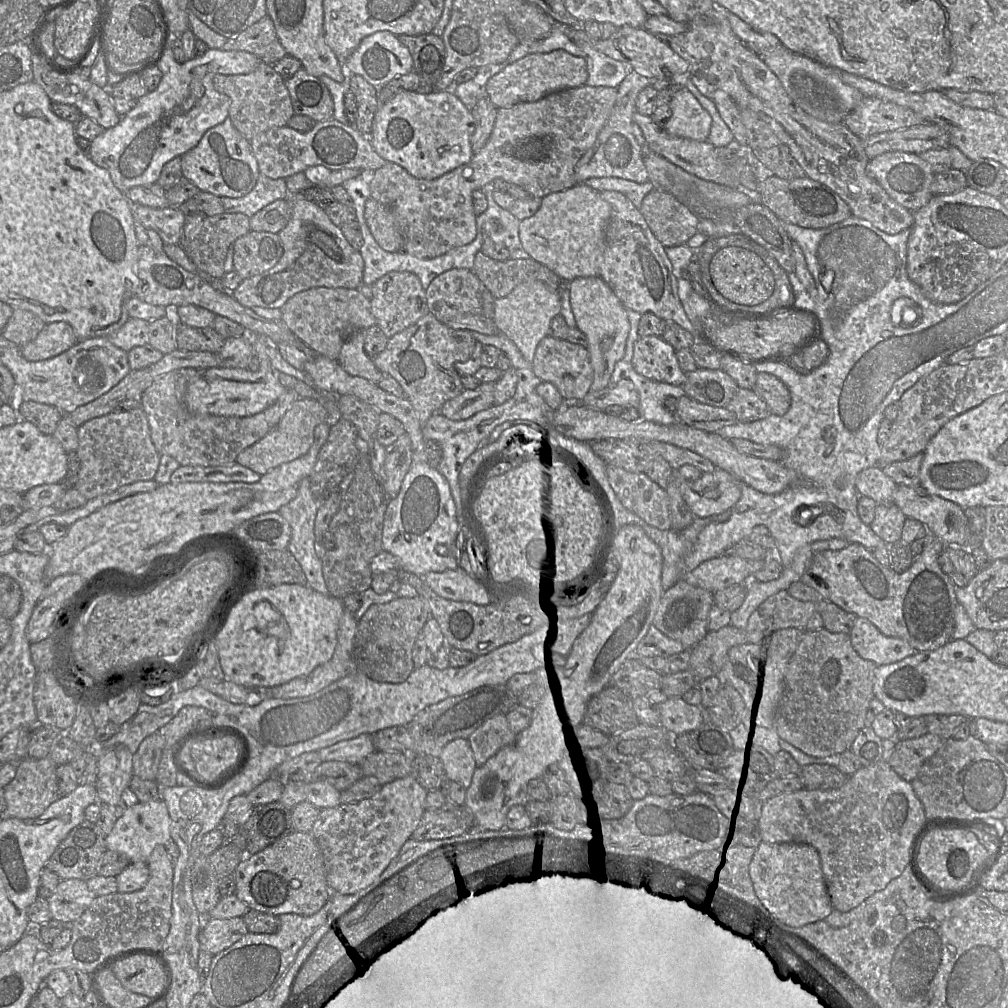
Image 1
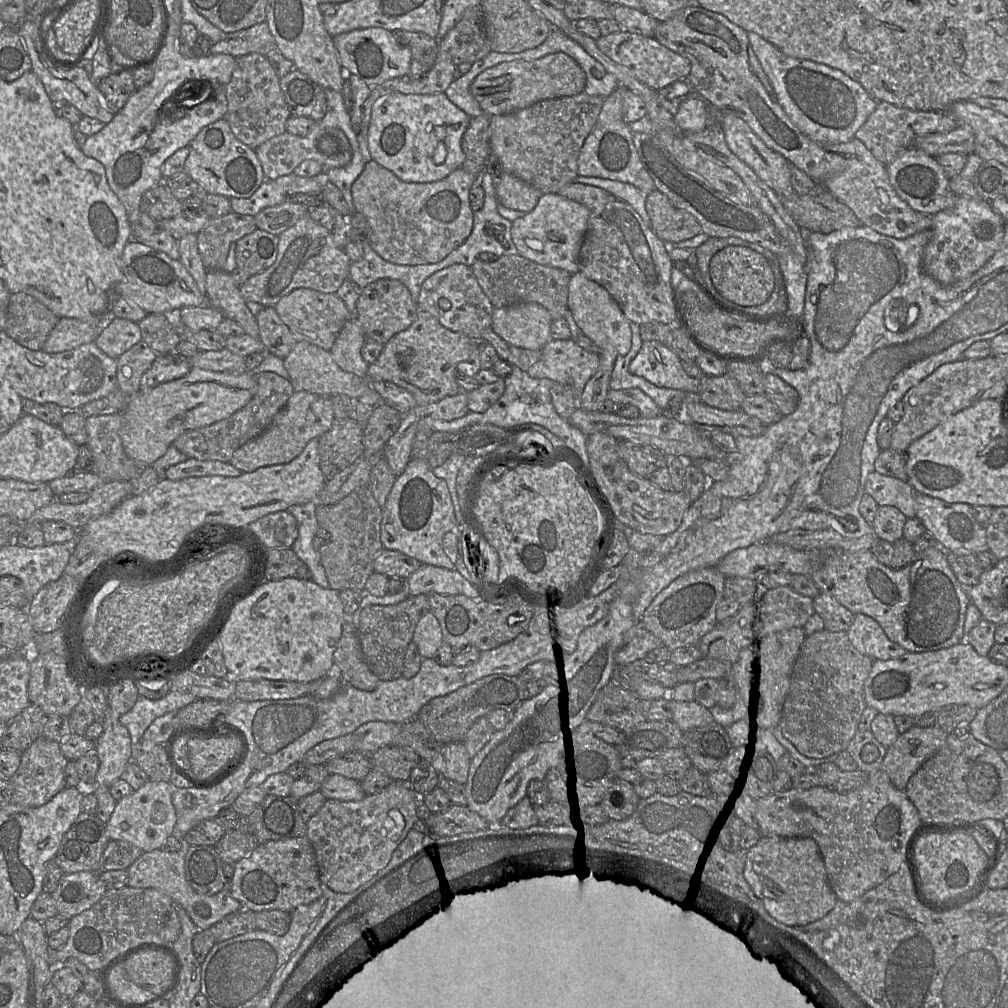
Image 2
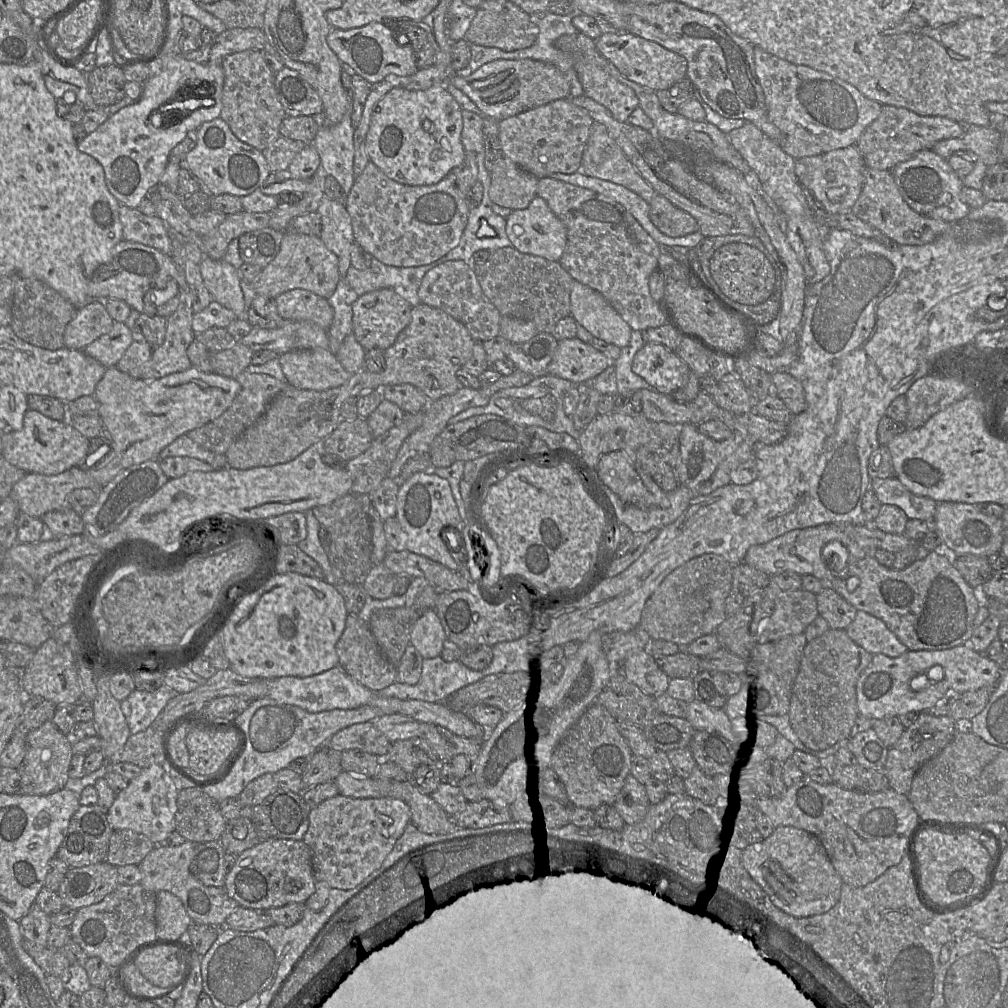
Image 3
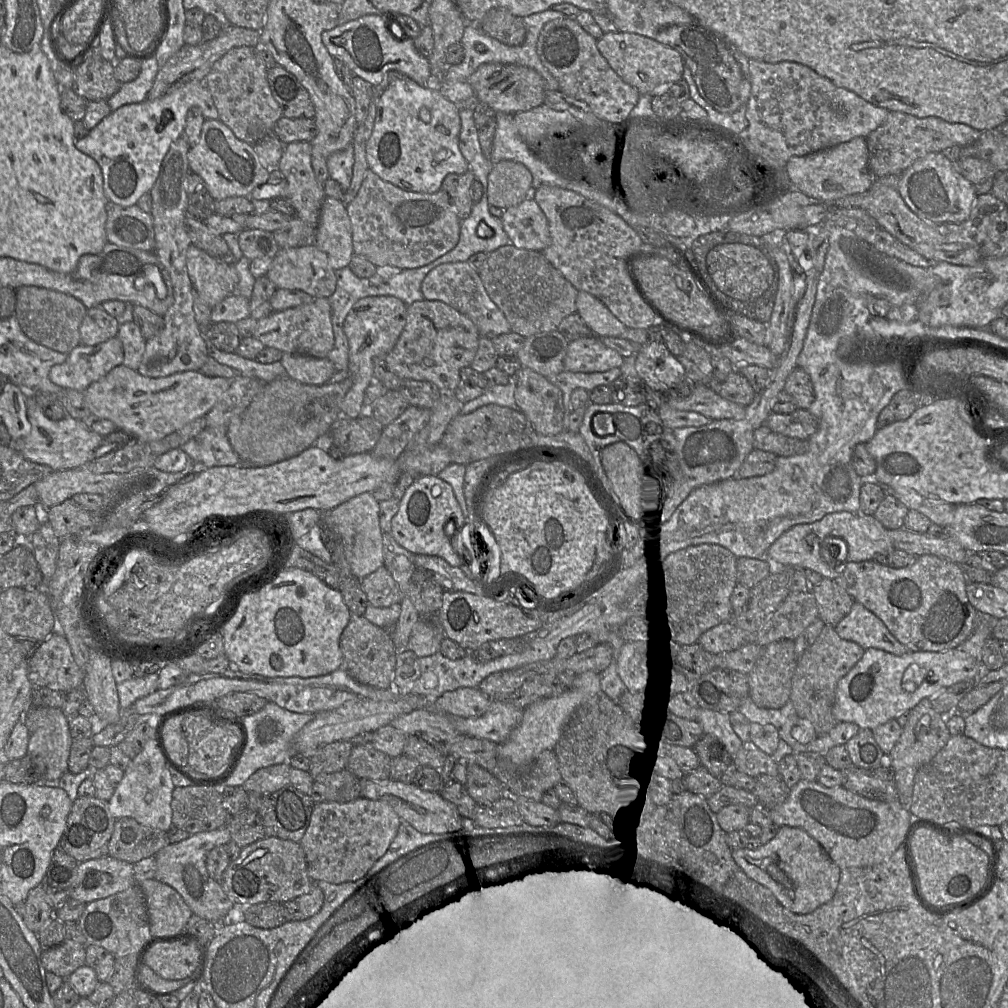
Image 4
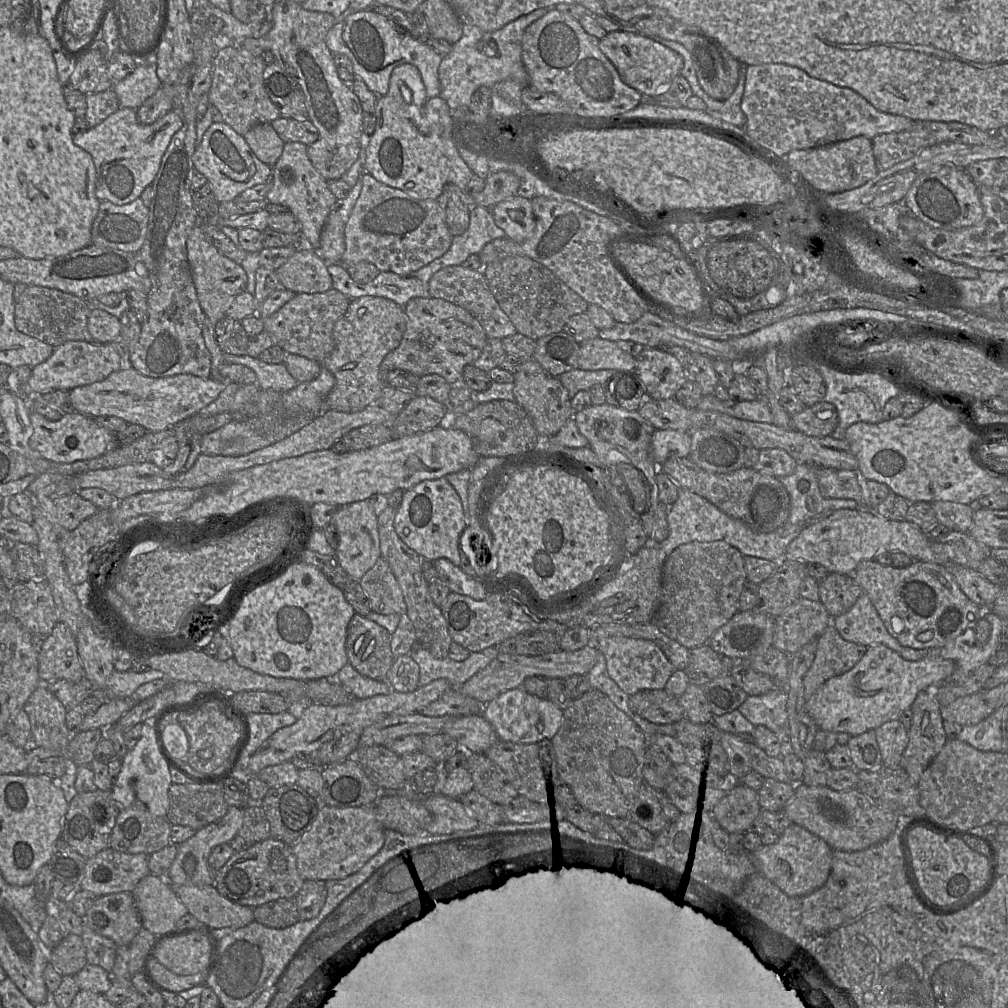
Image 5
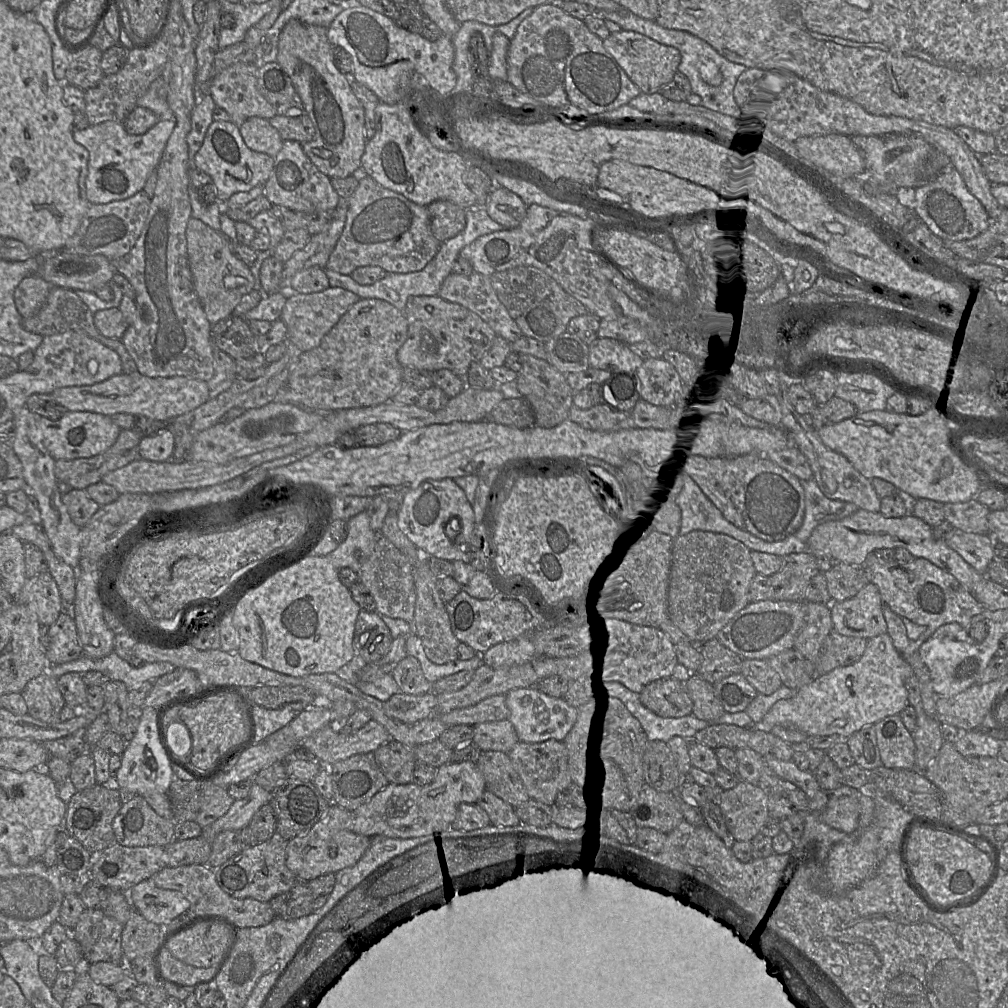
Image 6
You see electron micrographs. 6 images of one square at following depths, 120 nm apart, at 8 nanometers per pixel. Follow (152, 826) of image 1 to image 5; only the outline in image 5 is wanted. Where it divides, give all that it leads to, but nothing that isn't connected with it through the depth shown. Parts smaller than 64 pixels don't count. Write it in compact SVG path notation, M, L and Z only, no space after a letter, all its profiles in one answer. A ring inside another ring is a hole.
M144 722L139 741L133 749L128 750L122 761L121 771L114 779L112 798L120 805L120 811L130 807L135 801L141 801L152 815L167 817L169 788L172 783L170 767L160 752L153 727L150 722Z

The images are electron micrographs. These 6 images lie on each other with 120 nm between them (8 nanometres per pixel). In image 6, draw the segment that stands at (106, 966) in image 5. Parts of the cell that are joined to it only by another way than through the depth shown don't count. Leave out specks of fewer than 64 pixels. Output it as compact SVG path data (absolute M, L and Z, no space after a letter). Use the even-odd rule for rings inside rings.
M84 909L76 926L70 931L79 943L83 962L111 962L125 966L121 938L124 925L102 909Z

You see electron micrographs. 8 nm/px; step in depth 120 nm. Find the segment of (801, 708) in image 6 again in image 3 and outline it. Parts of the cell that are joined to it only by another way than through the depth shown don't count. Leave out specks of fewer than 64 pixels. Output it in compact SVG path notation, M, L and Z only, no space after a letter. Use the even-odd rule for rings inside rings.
M968 641L948 649L908 650L898 657L875 654L856 684L858 712L877 720L908 712L929 711L948 691L962 694L983 687L995 687L1002 673L997 663L971 648Z

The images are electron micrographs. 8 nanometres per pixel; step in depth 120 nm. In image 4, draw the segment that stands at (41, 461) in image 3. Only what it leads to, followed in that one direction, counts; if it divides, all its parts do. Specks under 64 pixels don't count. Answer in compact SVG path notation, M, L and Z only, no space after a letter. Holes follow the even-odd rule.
M27 393L27 418L31 425L30 433L12 442L12 447L24 458L37 464L51 467L54 471L78 468L92 461L94 451L102 436L89 429L81 420L70 416L53 421L45 416L35 400L35 394Z

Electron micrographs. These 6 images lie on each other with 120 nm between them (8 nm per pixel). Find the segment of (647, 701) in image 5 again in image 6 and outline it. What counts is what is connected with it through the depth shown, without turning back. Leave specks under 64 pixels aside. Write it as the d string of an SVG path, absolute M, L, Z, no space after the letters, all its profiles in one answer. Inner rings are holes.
M673 677L646 685L639 693L641 703L661 717L679 718L692 714L693 701L685 682Z

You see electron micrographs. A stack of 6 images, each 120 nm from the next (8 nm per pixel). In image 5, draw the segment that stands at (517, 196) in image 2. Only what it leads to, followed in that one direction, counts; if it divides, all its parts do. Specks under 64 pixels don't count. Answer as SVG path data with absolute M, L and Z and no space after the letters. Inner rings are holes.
M510 171L491 172L485 179L484 189L476 194L469 194L474 205L492 208L497 203L517 195L520 180Z

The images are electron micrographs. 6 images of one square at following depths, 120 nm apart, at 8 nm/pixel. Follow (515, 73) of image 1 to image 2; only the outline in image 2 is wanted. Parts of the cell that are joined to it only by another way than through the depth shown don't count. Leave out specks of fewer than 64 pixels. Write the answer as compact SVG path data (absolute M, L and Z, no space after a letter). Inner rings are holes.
M563 52L547 54L533 60L502 62L481 72L471 85L471 93L484 113L502 115L535 103L583 92L586 76L578 63Z

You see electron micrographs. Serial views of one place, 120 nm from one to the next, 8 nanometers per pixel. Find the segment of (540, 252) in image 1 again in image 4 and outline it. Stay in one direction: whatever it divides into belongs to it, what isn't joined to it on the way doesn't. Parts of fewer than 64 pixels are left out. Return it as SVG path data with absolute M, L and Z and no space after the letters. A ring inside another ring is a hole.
M534 198L504 209L501 222L517 248L542 252L551 243L547 218Z

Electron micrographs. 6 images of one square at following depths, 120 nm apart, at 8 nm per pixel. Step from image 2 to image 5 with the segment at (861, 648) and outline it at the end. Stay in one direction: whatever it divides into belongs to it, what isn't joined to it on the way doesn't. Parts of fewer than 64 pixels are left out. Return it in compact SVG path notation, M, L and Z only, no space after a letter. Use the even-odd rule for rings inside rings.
M863 592L845 613L832 618L832 624L847 641L864 646L884 644L904 659L918 661L926 657L928 649L913 649L899 643L886 629L867 593Z

